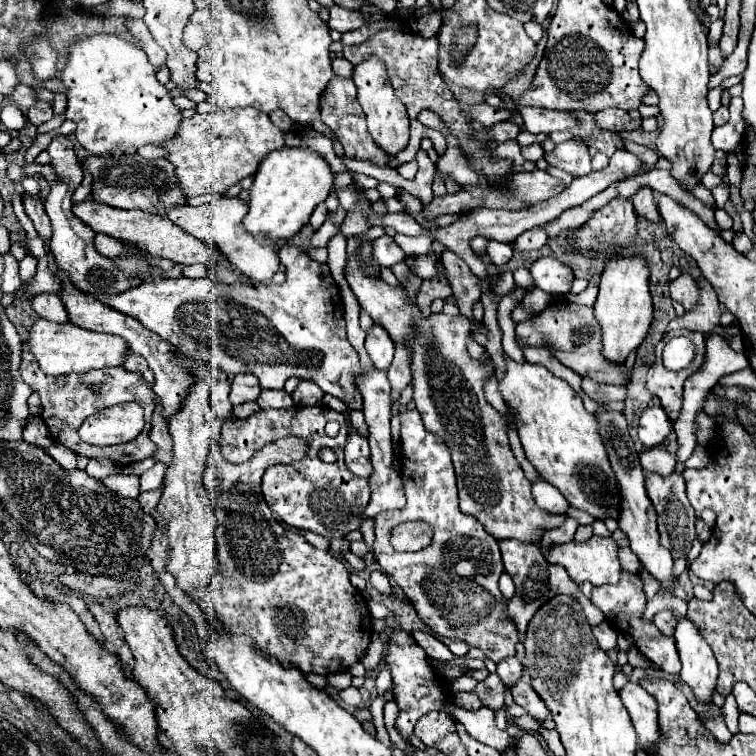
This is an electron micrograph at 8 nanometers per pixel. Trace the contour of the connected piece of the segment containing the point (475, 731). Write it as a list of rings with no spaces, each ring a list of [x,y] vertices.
[[[454,706],[454,716],[464,724],[466,732],[472,738],[496,748],[498,752],[510,750],[510,738],[506,736],[506,732],[496,730],[494,726],[494,710],[482,706],[476,711],[469,711]]]

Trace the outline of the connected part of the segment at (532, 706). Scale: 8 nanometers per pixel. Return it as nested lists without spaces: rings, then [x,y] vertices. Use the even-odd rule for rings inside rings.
[[[518,680],[518,684],[514,684],[514,688],[510,688],[514,702],[520,704],[524,710],[530,712],[532,718],[536,720],[546,720],[548,718],[548,708],[546,704],[542,704],[542,698],[534,692],[534,688],[522,680]]]

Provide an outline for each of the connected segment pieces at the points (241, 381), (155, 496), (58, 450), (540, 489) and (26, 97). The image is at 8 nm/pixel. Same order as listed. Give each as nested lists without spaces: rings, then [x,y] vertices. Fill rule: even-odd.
[[[238,374],[232,382],[232,392],[230,392],[230,402],[232,406],[252,402],[260,396],[260,384],[256,376],[250,374]]]
[[[156,488],[156,490],[150,490],[150,492],[142,492],[142,494],[138,496],[138,502],[140,502],[140,506],[144,508],[144,512],[152,512],[152,510],[156,508],[160,496],[162,496],[162,490]]]
[[[52,444],[50,448],[46,448],[46,452],[64,468],[76,468],[76,456],[74,452],[70,452],[70,448],[62,448],[62,444]]]
[[[536,478],[532,482],[532,496],[536,500],[536,504],[548,512],[554,514],[564,514],[568,508],[566,498],[560,494],[558,488],[554,488],[552,484],[548,484],[544,478]]]
[[[20,84],[20,86],[10,94],[10,102],[16,104],[16,106],[20,106],[20,108],[22,108],[22,106],[32,108],[32,106],[38,102],[38,98],[36,98],[36,94],[34,94],[32,88]]]

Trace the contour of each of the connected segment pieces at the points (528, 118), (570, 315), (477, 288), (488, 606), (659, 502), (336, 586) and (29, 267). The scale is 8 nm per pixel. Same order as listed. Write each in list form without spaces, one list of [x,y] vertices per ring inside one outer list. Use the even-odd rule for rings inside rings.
[[[522,108],[520,110],[526,130],[532,134],[548,134],[556,130],[570,130],[576,126],[576,118],[568,112],[558,112],[558,110],[544,110],[544,108]]]
[[[554,302],[540,316],[518,322],[516,324],[516,342],[520,346],[538,346],[548,348],[554,358],[558,358],[564,366],[572,368],[580,376],[588,376],[596,382],[606,384],[626,384],[630,382],[630,374],[624,366],[608,364],[600,354],[600,330],[596,332],[596,320],[592,308],[570,304],[570,302]]]
[[[444,248],[442,262],[448,270],[452,296],[456,298],[456,306],[458,306],[460,314],[472,318],[472,304],[476,300],[480,300],[480,296],[482,296],[480,280],[472,274],[468,264],[458,254],[454,254],[450,248]]]
[[[408,410],[402,414],[400,474],[404,478],[406,508],[380,512],[374,518],[374,552],[382,572],[404,590],[422,622],[428,624],[436,634],[480,648],[492,662],[514,656],[520,638],[516,626],[506,616],[506,598],[502,606],[502,594],[498,590],[498,578],[504,572],[498,542],[476,518],[458,510],[456,476],[450,452],[446,444],[438,440],[438,436],[426,432],[418,410]],[[414,520],[422,520],[432,526],[432,544],[420,552],[396,552],[390,544],[390,530]],[[444,554],[456,554],[454,564],[448,564]],[[460,620],[478,622],[460,626]]]
[[[646,472],[646,492],[648,498],[658,514],[658,532],[660,532],[660,544],[670,550],[674,558],[686,556],[692,548],[692,540],[696,536],[694,532],[694,522],[696,514],[694,508],[688,502],[686,496],[686,484],[680,472],[672,472],[670,476],[658,476],[656,472]]]
[[[284,436],[276,442],[266,444],[248,462],[230,464],[220,456],[220,448],[216,444],[210,446],[210,456],[218,464],[216,476],[220,480],[220,486],[214,492],[214,516],[218,520],[214,538],[220,570],[212,576],[210,596],[216,616],[226,632],[234,636],[250,636],[258,650],[262,650],[270,658],[276,658],[286,668],[296,666],[304,674],[312,672],[330,676],[346,672],[366,654],[372,640],[372,616],[368,610],[368,602],[364,600],[362,592],[352,586],[346,564],[340,558],[334,558],[330,550],[314,548],[298,530],[288,528],[280,520],[276,520],[274,512],[268,508],[260,492],[260,480],[268,466],[294,464],[298,460],[304,460],[306,448],[310,446],[300,436]]]
[[[30,254],[26,255],[19,262],[19,276],[22,282],[30,280],[36,274],[37,264],[37,259]]]

